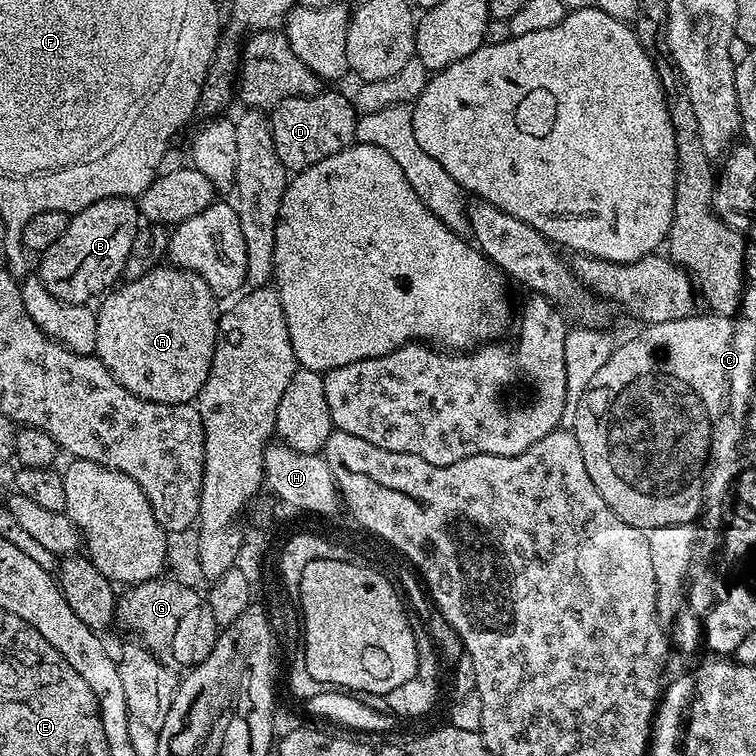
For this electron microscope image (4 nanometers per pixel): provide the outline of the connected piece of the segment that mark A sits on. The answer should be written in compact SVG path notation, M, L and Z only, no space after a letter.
M164 267L151 268L142 274L142 278L121 283L99 301L95 355L107 366L108 373L117 384L140 399L153 400L159 404L187 404L199 396L212 365L218 323L218 297L198 274L188 272L185 268Z

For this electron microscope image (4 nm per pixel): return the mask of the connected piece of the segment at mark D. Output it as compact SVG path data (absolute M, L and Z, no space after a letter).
M321 90L314 96L291 96L270 112L274 150L289 173L302 172L319 160L351 148L356 139L357 119L358 113L347 95Z

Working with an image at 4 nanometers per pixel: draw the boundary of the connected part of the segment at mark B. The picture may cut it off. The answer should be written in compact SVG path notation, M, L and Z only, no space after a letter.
M127 196L106 198L86 206L69 219L62 238L39 257L38 279L54 298L67 304L87 305L92 302L88 300L95 301L124 276L126 258L130 258L130 246L140 219L137 201Z

